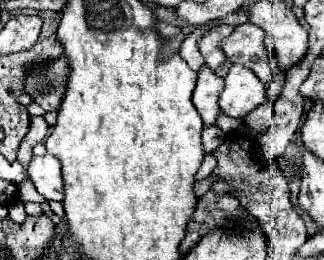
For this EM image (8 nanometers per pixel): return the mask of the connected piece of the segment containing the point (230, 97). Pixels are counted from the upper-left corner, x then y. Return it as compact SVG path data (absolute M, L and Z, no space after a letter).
M232 65L224 77L224 91L220 93L220 109L230 117L244 119L254 107L266 101L266 85L258 75L244 67Z

